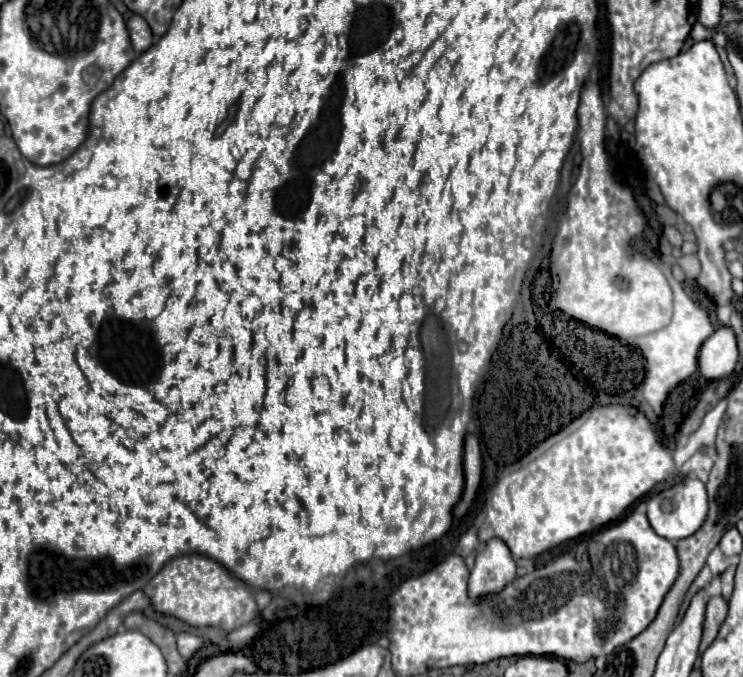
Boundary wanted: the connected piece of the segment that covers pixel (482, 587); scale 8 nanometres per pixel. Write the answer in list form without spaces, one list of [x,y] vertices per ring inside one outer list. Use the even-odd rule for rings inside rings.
[[[498,538],[488,540],[476,556],[476,564],[470,572],[468,594],[472,600],[482,600],[490,594],[500,592],[506,584],[516,578],[516,562]]]

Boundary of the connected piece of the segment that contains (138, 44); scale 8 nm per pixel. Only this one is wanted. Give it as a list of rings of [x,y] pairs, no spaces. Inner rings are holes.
[[[132,16],[132,18],[126,22],[126,26],[128,26],[128,32],[130,32],[130,40],[132,40],[134,52],[136,52],[136,54],[146,52],[146,50],[152,46],[154,36],[152,36],[150,26],[144,22],[144,18]]]

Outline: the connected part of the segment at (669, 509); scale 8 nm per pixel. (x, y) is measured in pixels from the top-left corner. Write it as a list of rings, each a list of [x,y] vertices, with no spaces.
[[[686,478],[684,482],[672,486],[668,490],[662,490],[656,496],[650,496],[646,500],[646,506],[648,506],[650,526],[656,530],[656,534],[668,538],[670,542],[678,542],[682,538],[692,536],[704,524],[704,518],[708,514],[706,486],[696,478]]]

